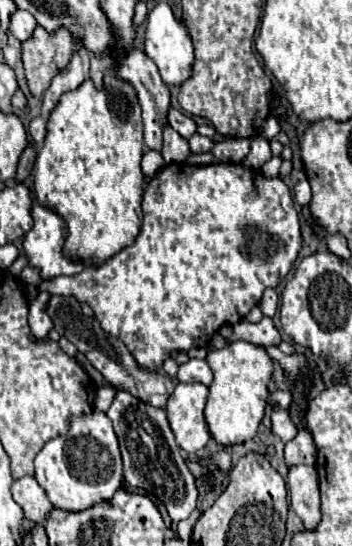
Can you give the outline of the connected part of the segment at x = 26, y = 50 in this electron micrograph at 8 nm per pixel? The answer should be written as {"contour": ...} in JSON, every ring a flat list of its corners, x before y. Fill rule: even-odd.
{"contour":[[35,28,31,38,23,42,23,66,25,78,31,94,41,98,49,88,53,76,69,64,69,58,75,50,79,50,77,42,65,34,65,30,57,30,57,34,49,34]]}

